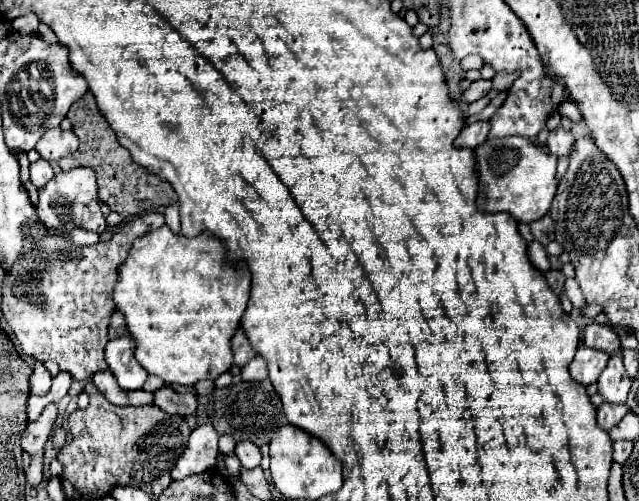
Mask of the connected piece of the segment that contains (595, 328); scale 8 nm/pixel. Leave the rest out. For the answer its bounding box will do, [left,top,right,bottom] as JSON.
[583,323,623,353]

